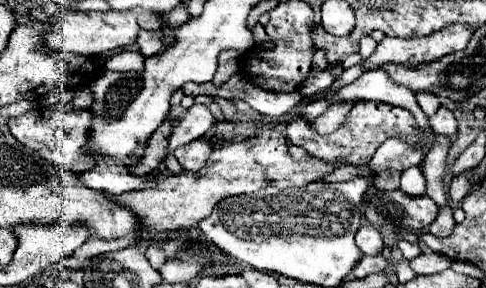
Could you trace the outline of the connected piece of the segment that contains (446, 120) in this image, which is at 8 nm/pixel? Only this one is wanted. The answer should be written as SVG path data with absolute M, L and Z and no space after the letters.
M441 105L438 109L438 113L434 117L430 117L430 125L436 133L442 133L446 137L450 137L452 141L456 139L456 133L458 133L457 121L453 112Z

